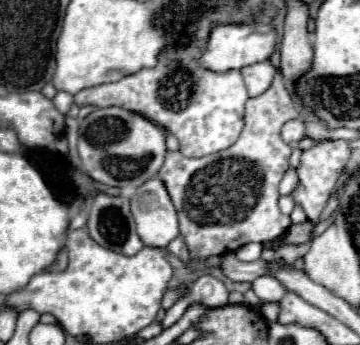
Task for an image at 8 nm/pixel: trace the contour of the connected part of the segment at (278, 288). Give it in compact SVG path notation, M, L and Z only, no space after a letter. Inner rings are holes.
M261 276L253 282L253 292L259 296L261 304L269 304L279 302L287 290L275 276Z

